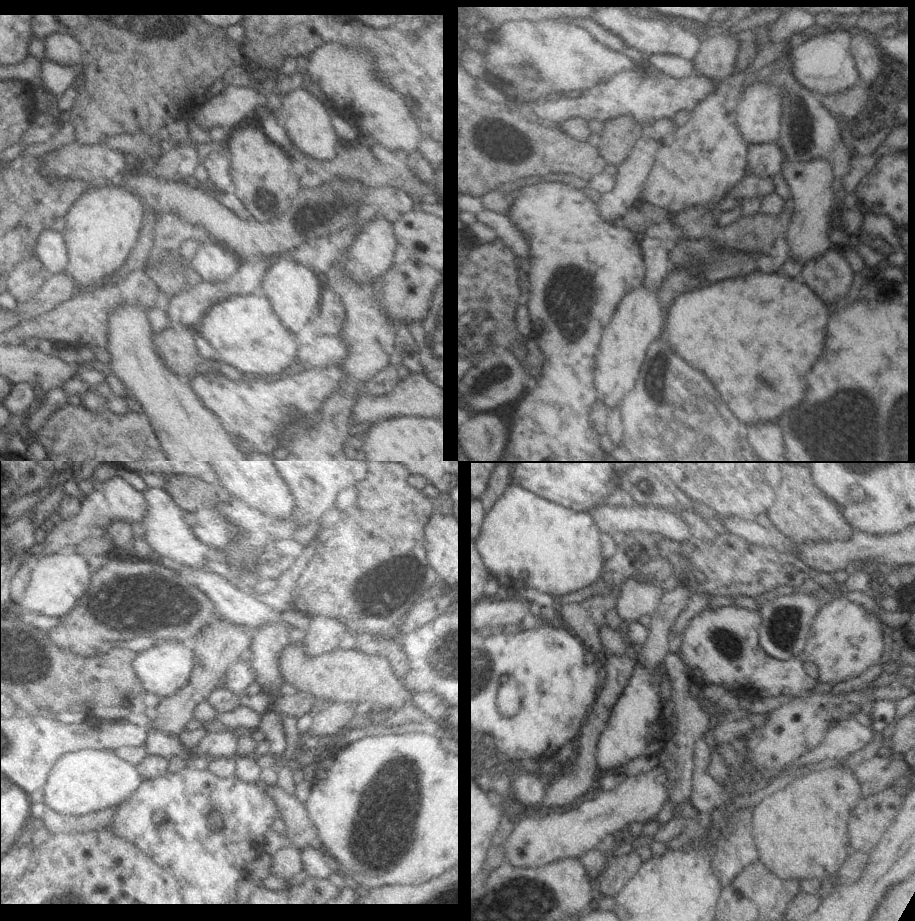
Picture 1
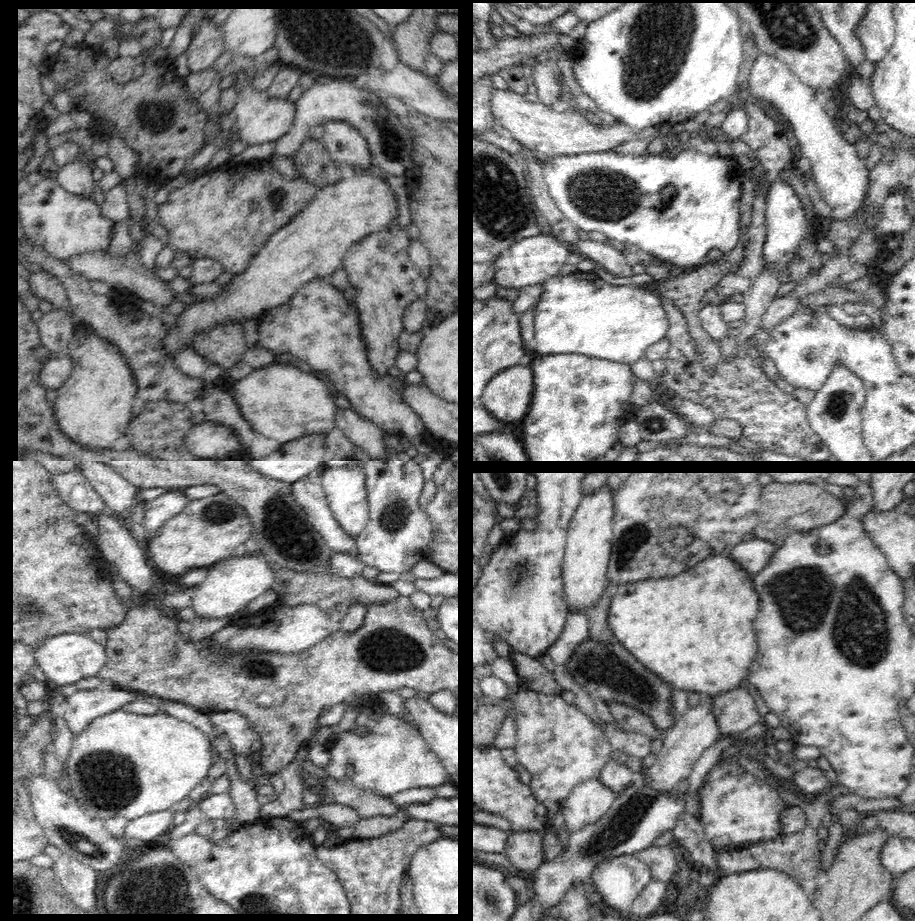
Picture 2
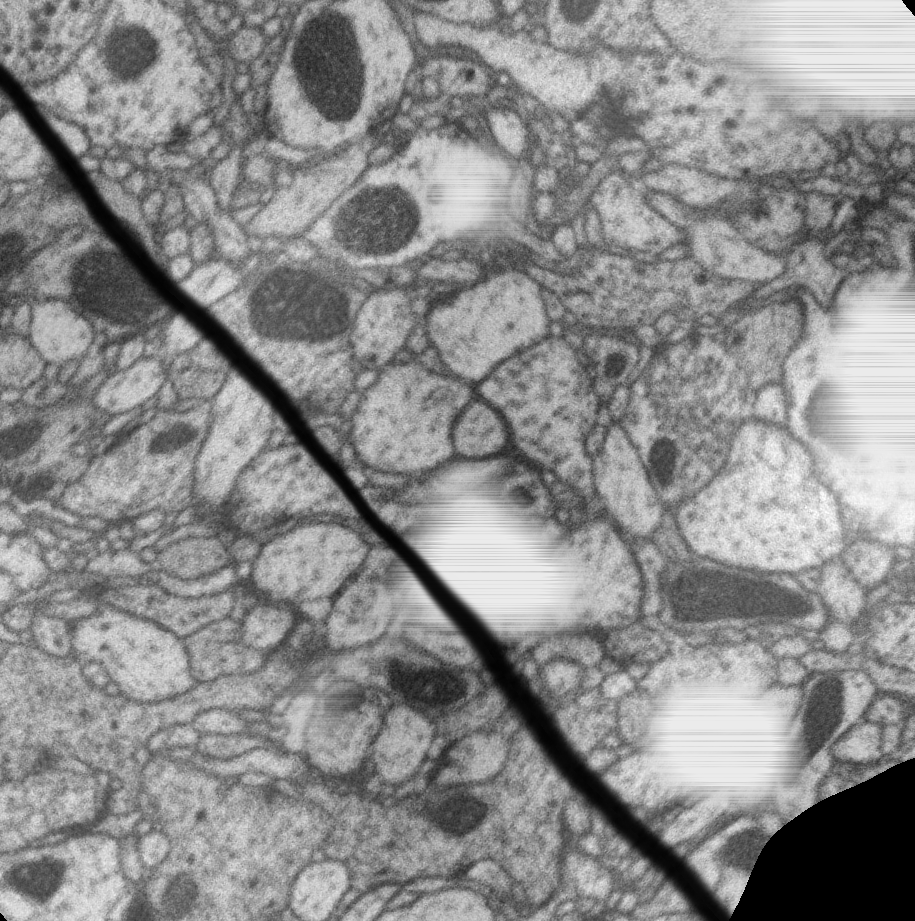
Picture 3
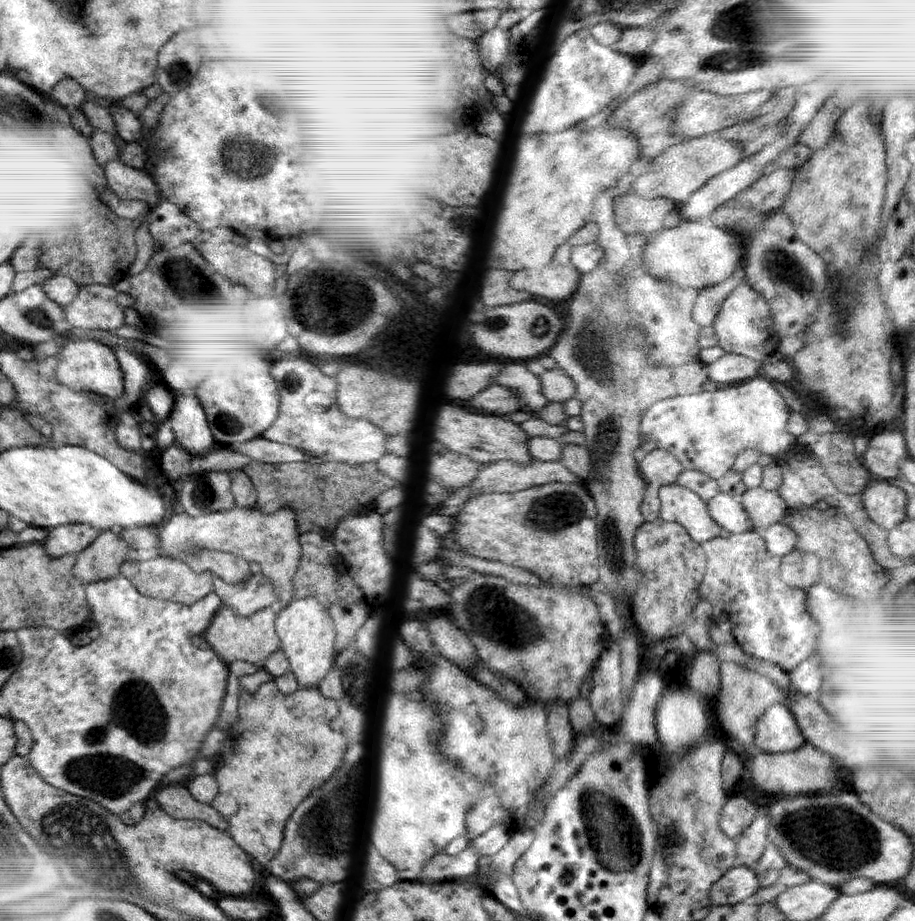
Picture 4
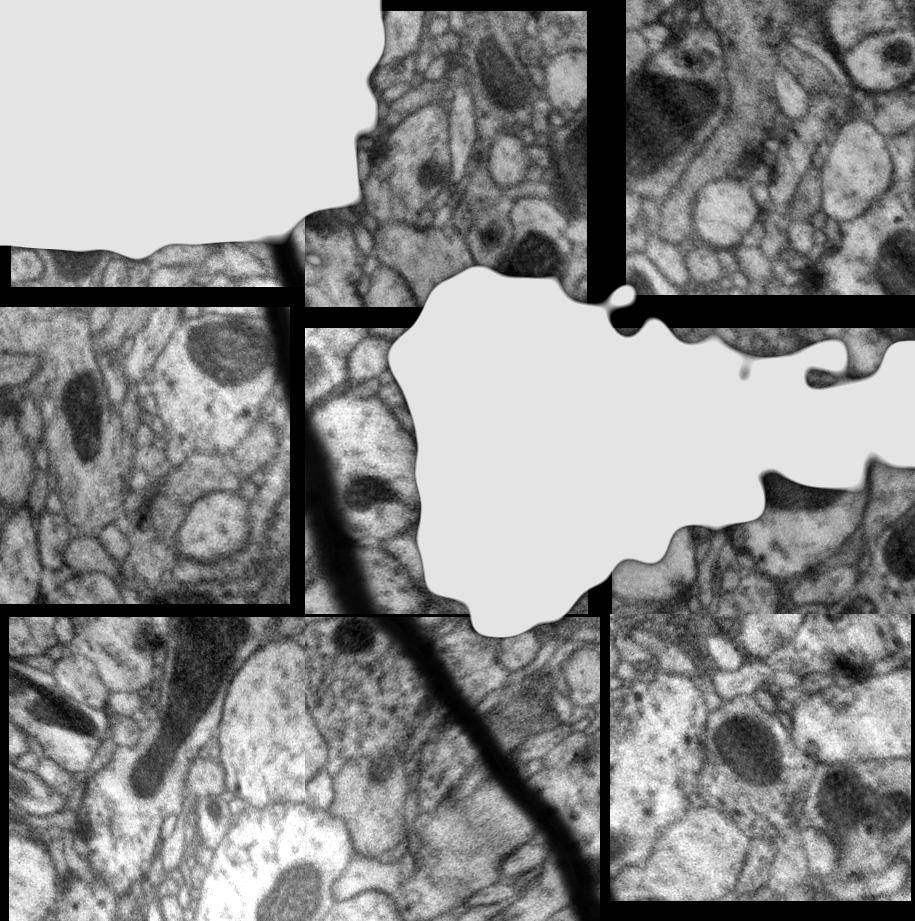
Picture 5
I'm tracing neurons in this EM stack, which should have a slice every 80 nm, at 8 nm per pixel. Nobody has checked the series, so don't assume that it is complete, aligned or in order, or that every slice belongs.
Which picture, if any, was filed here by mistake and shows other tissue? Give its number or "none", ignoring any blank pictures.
4

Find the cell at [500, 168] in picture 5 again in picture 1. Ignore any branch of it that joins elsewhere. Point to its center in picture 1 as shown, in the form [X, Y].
[119, 499]

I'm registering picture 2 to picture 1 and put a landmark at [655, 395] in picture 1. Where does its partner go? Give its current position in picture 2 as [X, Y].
[631, 538]

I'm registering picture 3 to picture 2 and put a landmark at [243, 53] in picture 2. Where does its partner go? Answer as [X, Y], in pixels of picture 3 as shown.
[69, 358]

